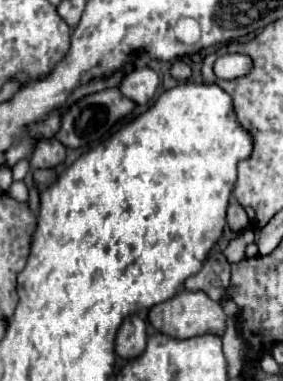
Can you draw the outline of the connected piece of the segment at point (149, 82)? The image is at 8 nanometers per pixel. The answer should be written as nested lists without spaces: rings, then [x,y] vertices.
[[[143,67],[143,69],[133,69],[133,71],[125,73],[119,89],[131,101],[143,105],[143,103],[149,103],[153,99],[157,85],[159,85],[157,73],[151,67]]]

